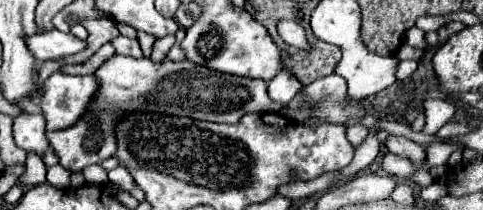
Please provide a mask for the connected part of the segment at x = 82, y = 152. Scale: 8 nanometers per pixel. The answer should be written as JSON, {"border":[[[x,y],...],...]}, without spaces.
{"border":[[[114,54],[94,72],[94,76],[98,80],[98,90],[92,96],[86,114],[82,114],[76,126],[46,134],[54,152],[60,156],[60,166],[72,172],[80,172],[84,166],[100,164],[102,160],[114,156],[118,148],[116,126],[122,118],[126,118],[126,114],[152,112],[234,124],[248,112],[278,112],[282,108],[268,98],[266,82],[228,76],[190,60],[154,62],[150,58]]]}

